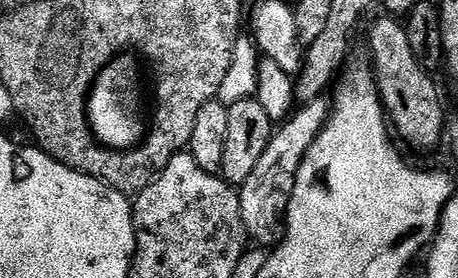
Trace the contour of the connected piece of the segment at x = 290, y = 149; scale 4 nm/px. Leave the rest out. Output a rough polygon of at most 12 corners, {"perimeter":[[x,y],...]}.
{"perimeter":[[324,98],[274,130],[239,184],[245,234],[282,238],[305,154],[331,114]]}

